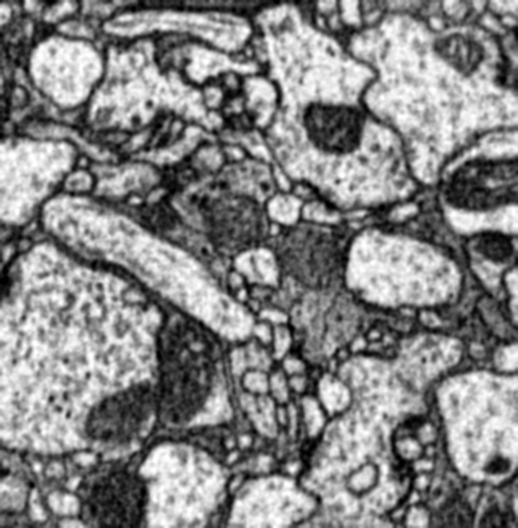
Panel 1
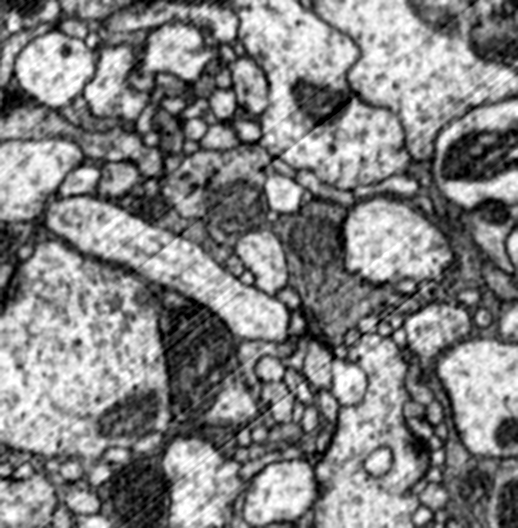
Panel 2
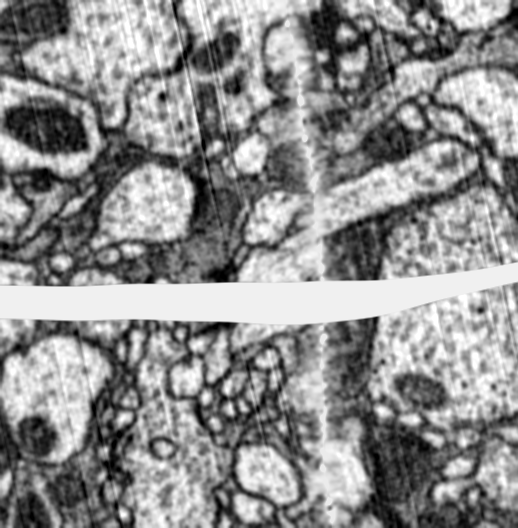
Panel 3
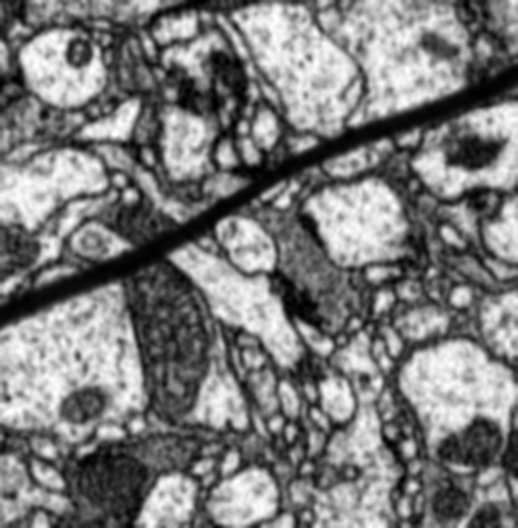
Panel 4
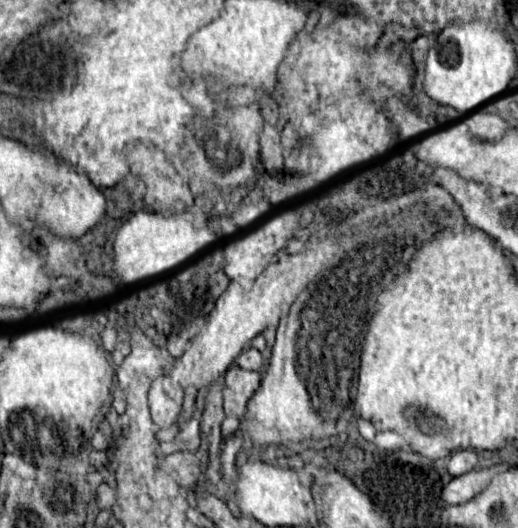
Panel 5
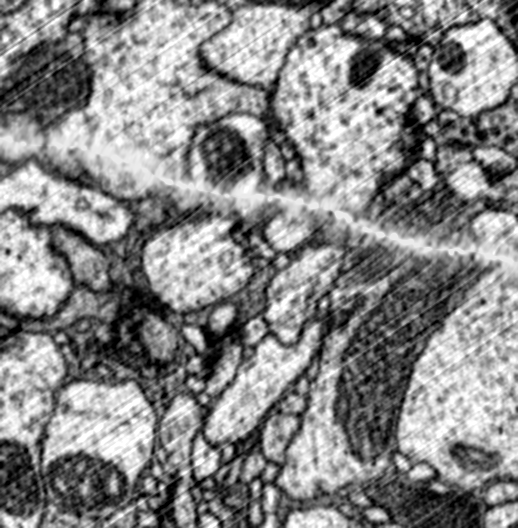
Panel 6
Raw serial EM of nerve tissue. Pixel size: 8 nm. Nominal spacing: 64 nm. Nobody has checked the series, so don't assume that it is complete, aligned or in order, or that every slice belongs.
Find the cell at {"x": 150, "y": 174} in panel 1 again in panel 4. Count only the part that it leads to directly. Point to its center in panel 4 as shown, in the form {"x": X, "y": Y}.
{"x": 130, "y": 197}

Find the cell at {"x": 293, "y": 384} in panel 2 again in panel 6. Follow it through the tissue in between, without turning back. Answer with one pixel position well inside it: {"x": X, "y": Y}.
{"x": 252, "y": 466}

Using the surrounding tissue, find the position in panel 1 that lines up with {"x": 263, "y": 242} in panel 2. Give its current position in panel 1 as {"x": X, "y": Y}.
{"x": 260, "y": 257}

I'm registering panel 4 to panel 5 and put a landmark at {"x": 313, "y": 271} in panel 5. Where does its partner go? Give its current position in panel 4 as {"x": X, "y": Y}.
{"x": 183, "y": 266}

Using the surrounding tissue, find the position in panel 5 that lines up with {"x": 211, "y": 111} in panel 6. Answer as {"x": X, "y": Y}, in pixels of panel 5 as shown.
{"x": 207, "y": 102}

